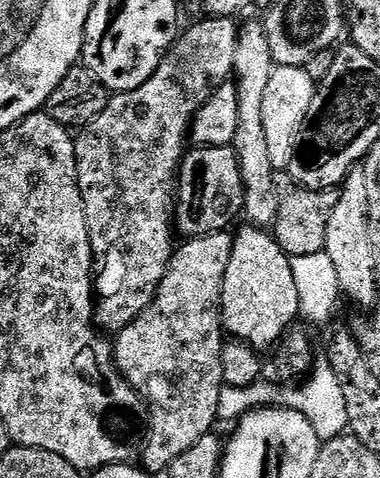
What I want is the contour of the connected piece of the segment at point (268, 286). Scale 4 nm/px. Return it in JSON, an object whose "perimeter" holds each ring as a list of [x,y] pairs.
{"perimeter":[[[244,225],[240,232],[235,232],[232,240],[230,265],[226,265],[220,294],[223,330],[233,340],[248,343],[252,348],[272,349],[297,322],[300,314],[298,290],[287,253],[278,245],[275,234],[262,227]]]}

